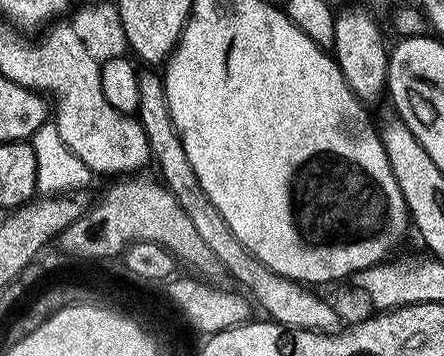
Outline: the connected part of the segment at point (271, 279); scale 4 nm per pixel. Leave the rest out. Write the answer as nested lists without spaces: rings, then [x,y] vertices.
[[[143,67],[139,69],[139,86],[141,87],[141,103],[137,120],[142,126],[147,136],[147,142],[151,148],[153,165],[159,168],[158,176],[161,178],[167,189],[175,196],[177,203],[181,203],[181,211],[185,211],[185,215],[189,215],[189,219],[193,223],[197,235],[201,235],[203,242],[209,246],[209,251],[213,251],[213,255],[217,255],[217,259],[223,264],[224,270],[228,274],[232,273],[241,284],[242,288],[253,298],[254,304],[264,309],[266,316],[272,321],[276,321],[278,325],[283,325],[286,329],[312,329],[315,332],[333,333],[340,332],[345,325],[341,315],[334,310],[332,302],[327,297],[318,297],[318,292],[312,291],[308,286],[282,277],[280,273],[275,273],[265,263],[261,263],[248,249],[237,239],[237,235],[233,235],[233,231],[229,227],[229,223],[225,223],[225,215],[221,215],[221,211],[217,211],[217,207],[213,207],[213,199],[209,199],[209,195],[205,195],[205,187],[201,187],[201,179],[197,179],[197,171],[193,171],[193,163],[189,163],[189,155],[185,155],[185,147],[181,143],[179,133],[175,129],[173,123],[173,115],[169,111],[169,99],[165,95],[165,87],[163,86],[163,78],[154,68]]]

